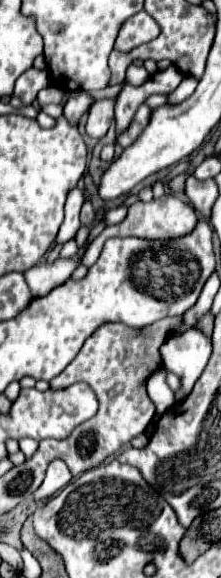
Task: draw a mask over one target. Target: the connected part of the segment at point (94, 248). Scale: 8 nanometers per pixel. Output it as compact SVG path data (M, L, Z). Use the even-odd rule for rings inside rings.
M167 193L161 199L153 199L151 203L137 201L129 207L129 215L121 223L105 227L105 231L87 247L87 251L79 263L85 267L91 267L97 261L97 257L100 256L105 241L111 237L139 237L139 239L153 239L153 241L155 239L179 239L179 237L189 235L195 229L197 221L199 221L199 217L197 217L195 209L187 201L183 201L175 195Z

